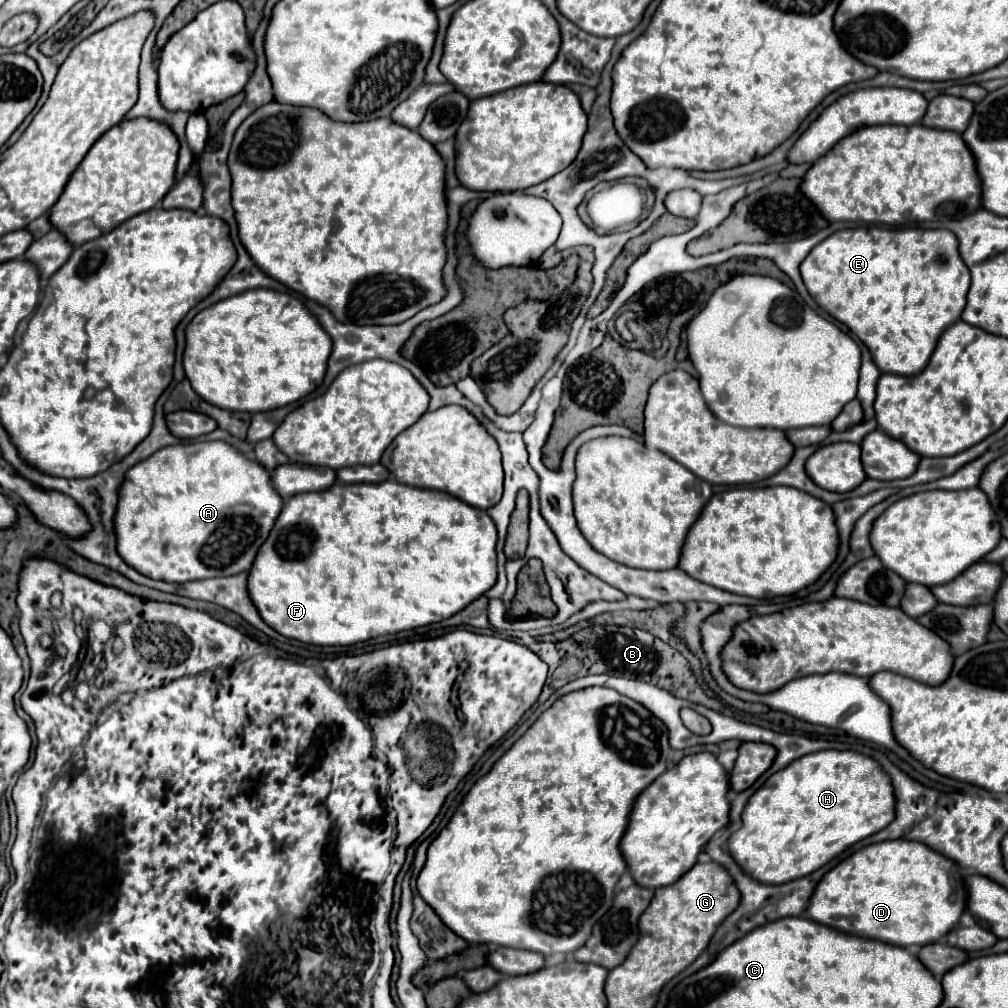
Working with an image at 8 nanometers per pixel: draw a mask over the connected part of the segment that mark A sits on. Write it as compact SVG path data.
M227 442L165 446L125 472L115 508L117 552L143 576L173 584L247 572L259 546L269 536L281 506L281 496L269 484L269 472L257 462L247 460Z

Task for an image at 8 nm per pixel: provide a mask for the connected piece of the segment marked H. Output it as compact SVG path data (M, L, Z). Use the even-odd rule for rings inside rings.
M821 750L807 754L771 776L771 786L759 788L747 802L743 824L727 840L727 852L739 868L763 884L785 884L821 868L851 844L875 834L891 822L891 782L881 766L853 750Z

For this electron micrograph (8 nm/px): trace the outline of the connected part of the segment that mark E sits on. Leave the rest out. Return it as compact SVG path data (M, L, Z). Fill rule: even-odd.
M869 226L869 228L855 228L855 230L839 230L811 250L811 254L803 260L801 276L803 276L803 282L809 290L809 294L815 298L815 302L823 310L827 310L833 318L843 322L869 348L873 362L879 366L879 370L899 374L899 376L915 376L927 366L943 330L961 320L961 314L967 306L967 292L971 286L971 272L965 266L965 262L961 260L957 238L951 230L945 230L945 228L877 228L877 226Z

